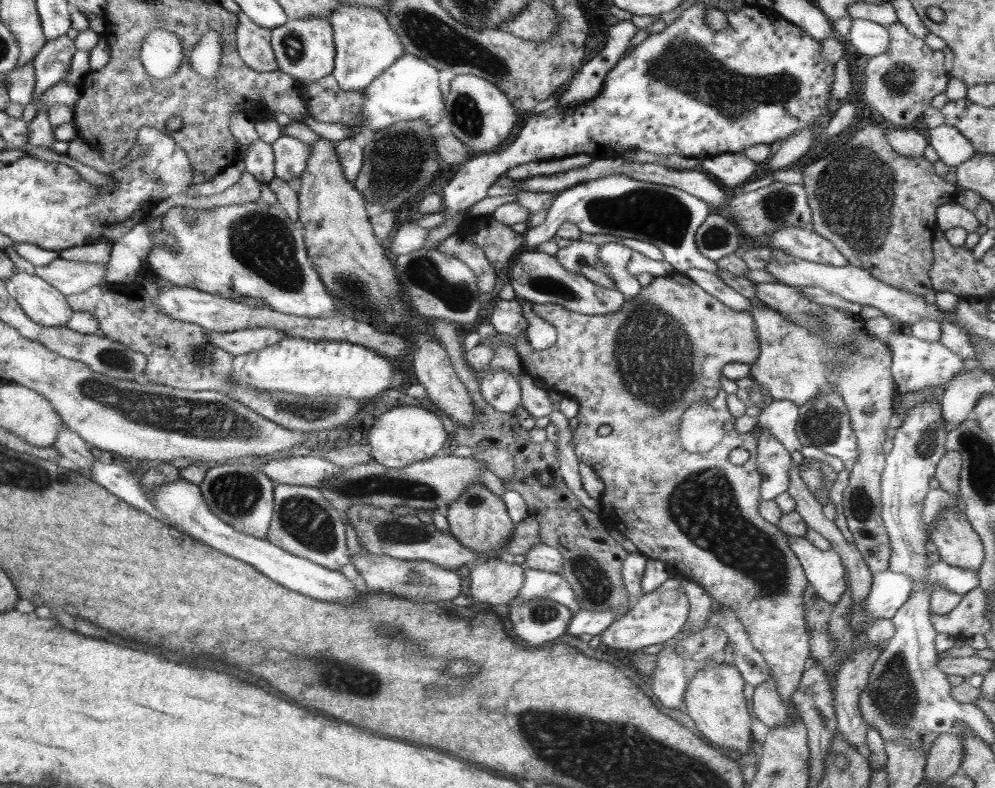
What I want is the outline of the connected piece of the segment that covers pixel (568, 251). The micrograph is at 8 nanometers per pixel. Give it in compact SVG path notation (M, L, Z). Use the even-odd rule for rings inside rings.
M570 240L567 247L559 248L555 254L556 260L568 271L581 274L582 266L594 266L598 269L603 264L599 259L599 245L584 240Z

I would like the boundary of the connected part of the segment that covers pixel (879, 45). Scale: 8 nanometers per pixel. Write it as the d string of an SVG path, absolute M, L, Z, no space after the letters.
M851 18L849 36L845 42L850 42L857 52L864 57L874 57L885 54L890 46L888 28L874 22L871 18Z

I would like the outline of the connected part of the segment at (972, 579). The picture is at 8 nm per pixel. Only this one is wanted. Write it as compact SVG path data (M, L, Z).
M944 561L929 563L927 581L932 590L935 584L940 584L946 590L962 596L979 586L979 577L973 570L952 566Z

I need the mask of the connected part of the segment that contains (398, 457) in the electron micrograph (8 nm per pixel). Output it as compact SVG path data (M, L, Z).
M404 405L392 407L378 418L370 429L368 444L372 460L388 469L404 468L412 463L437 456L438 450L448 440L442 425L442 415L430 408Z

